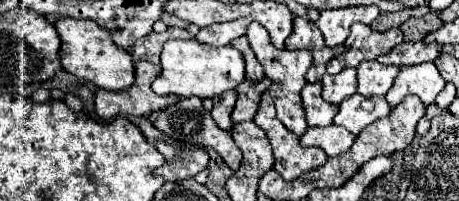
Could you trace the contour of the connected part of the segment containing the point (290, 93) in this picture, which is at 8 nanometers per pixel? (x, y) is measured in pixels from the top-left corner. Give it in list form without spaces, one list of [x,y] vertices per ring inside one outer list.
[[[252,21],[252,23],[248,25],[246,37],[248,37],[248,41],[250,41],[252,51],[256,53],[258,63],[264,67],[266,77],[272,79],[272,85],[270,85],[268,93],[272,95],[272,99],[274,99],[274,103],[276,103],[276,115],[278,115],[278,119],[280,119],[292,133],[296,133],[296,135],[300,137],[300,135],[306,131],[306,127],[308,127],[308,125],[306,125],[306,117],[304,117],[304,107],[302,107],[300,91],[302,91],[302,87],[306,85],[304,75],[306,75],[308,67],[312,65],[310,51],[306,51],[306,49],[304,49],[304,51],[276,49],[276,47],[270,43],[268,31],[266,31],[260,23],[256,23],[256,21]]]

